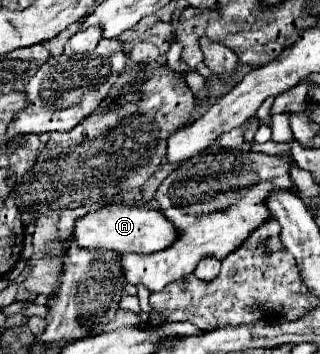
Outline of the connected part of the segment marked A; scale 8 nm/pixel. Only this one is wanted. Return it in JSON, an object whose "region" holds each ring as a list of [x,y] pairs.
{"region":[[[109,203],[99,211],[87,213],[83,219],[75,223],[73,239],[85,249],[113,249],[117,253],[157,253],[175,243],[177,227],[155,209],[145,205],[115,205]]]}

